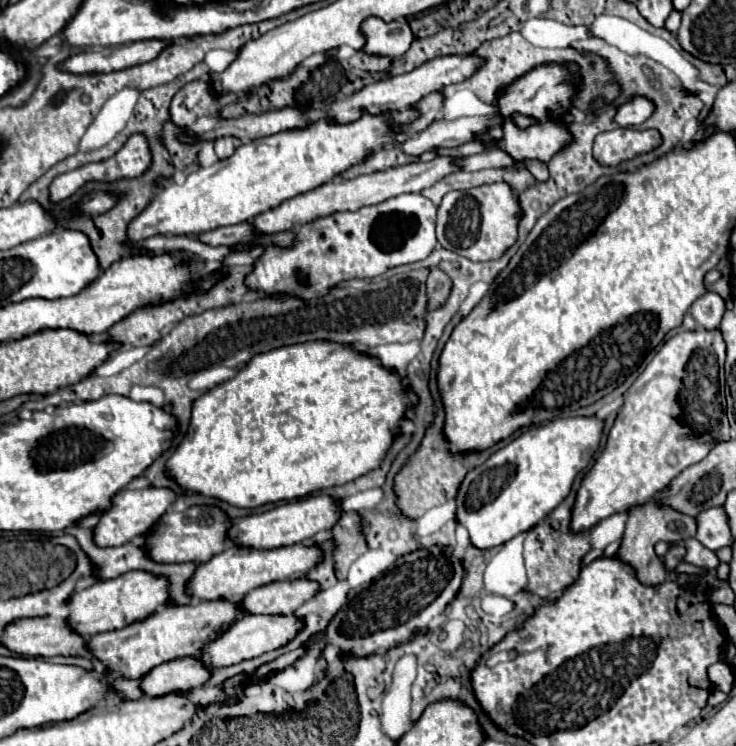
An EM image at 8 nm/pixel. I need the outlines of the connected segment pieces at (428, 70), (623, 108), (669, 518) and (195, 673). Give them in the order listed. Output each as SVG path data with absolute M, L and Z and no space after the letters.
M449 55L449 57L437 57L433 61L423 63L421 67L403 73L403 75L395 75L371 85L365 85L363 89L355 91L353 95L349 95L349 99L343 101L333 101L327 109L327 115L333 115L333 119L337 119L337 123L353 123L353 119L361 117L361 111L369 111L371 115L381 115L381 113L389 113L389 111L403 111L405 107L415 105L421 97L433 93L433 91L441 91L443 87L451 85L451 83L461 83L463 79L471 77L473 71L481 65L483 61L479 57L457 57L457 55Z
M633 95L627 103L617 107L617 113L615 113L613 121L619 127L637 127L643 121L647 121L653 113L655 113L653 101L649 101L647 97L641 97L641 95Z
M651 501L651 503L645 503L645 507L635 507L633 511L629 511L627 529L623 533L621 547L617 549L615 557L621 563L627 563L629 567L633 567L633 571L635 571L637 579L641 579L641 583L645 583L647 587L655 587L657 579L665 579L665 565L653 549L655 543L657 541L683 541L687 537L695 537L695 531L697 531L695 517L681 515L669 507L657 507Z
M183 657L157 665L141 679L139 687L147 697L187 693L189 689L201 687L209 679L209 673L211 671L199 659Z

